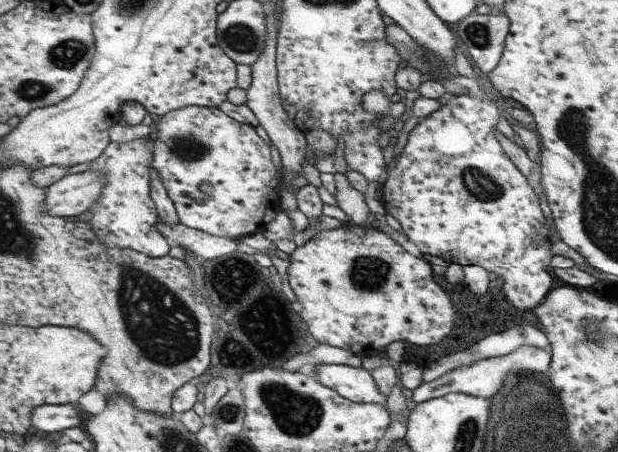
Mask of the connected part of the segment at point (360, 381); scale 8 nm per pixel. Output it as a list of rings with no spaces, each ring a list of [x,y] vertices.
[[[322,364],[316,369],[316,379],[350,401],[385,405],[386,397],[377,388],[370,371],[342,364]]]

